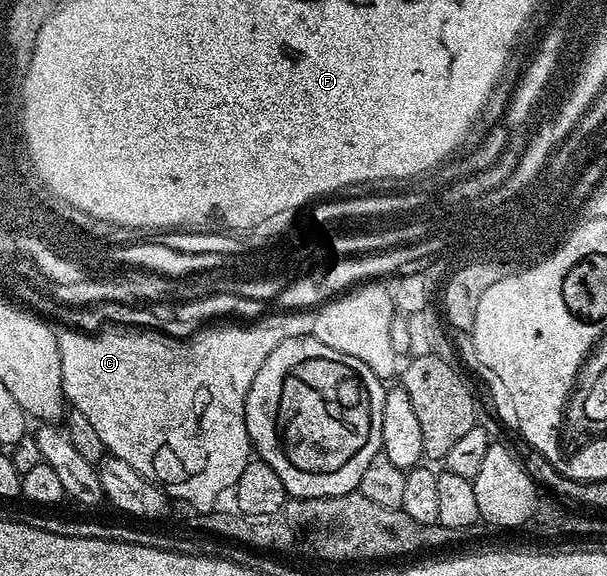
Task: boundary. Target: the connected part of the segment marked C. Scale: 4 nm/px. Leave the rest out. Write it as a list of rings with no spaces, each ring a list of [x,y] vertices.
[[[291,310],[286,314],[279,314],[283,316],[267,316],[264,320],[259,320],[256,324],[247,324],[244,328],[211,328],[215,326],[207,326],[202,330],[195,333],[194,336],[189,336],[186,338],[180,338],[178,336],[164,336],[162,332],[153,332],[150,330],[107,330],[102,334],[88,334],[86,332],[73,332],[70,330],[63,330],[58,333],[59,338],[59,349],[61,350],[61,378],[63,379],[63,394],[66,400],[66,403],[70,405],[72,409],[80,411],[82,414],[85,414],[85,417],[89,418],[90,424],[97,430],[98,437],[101,438],[101,442],[104,443],[106,451],[110,455],[121,458],[125,462],[129,462],[129,466],[133,466],[133,470],[137,470],[143,475],[147,480],[150,480],[152,484],[159,485],[164,492],[167,493],[168,497],[174,498],[175,496],[179,500],[184,500],[191,508],[196,508],[197,511],[201,512],[200,514],[207,514],[216,507],[215,504],[219,500],[219,495],[223,491],[234,489],[237,478],[241,478],[241,470],[245,470],[247,461],[252,459],[253,449],[251,446],[251,439],[247,433],[247,427],[245,426],[245,398],[249,394],[249,386],[253,386],[253,378],[257,378],[257,370],[261,370],[261,362],[265,362],[265,358],[269,358],[269,354],[273,354],[273,350],[277,350],[277,346],[285,338],[296,335],[297,330],[307,330],[310,329],[311,321],[313,319],[312,313],[307,310]]]

